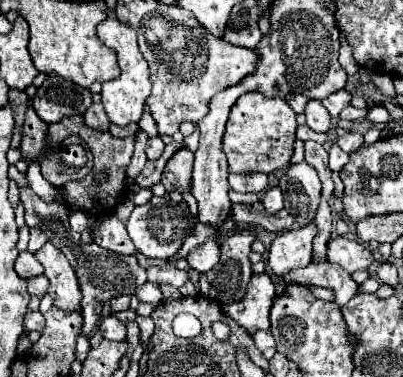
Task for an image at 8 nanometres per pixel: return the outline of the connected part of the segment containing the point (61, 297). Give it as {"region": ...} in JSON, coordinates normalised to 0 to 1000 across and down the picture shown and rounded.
{"region":[[[117,639],[117,645],[87,671],[87,687],[112,708],[112,735],[127,745],[127,756],[122,756],[122,782],[132,788],[132,809],[136,809],[141,820],[156,820],[156,825],[171,825],[171,830],[181,830],[186,820],[201,825],[201,772],[196,772],[196,751],[191,751],[191,735],[186,735],[181,708],[176,708],[171,692],[161,687],[161,676]]]}

